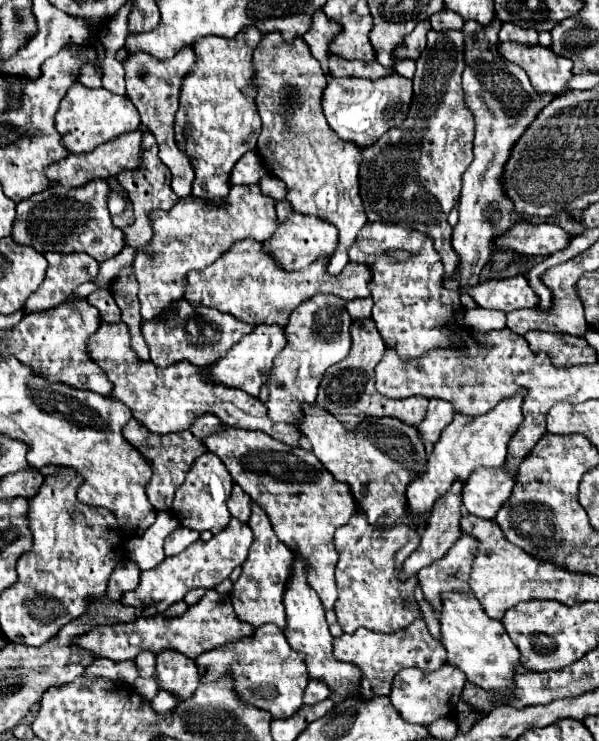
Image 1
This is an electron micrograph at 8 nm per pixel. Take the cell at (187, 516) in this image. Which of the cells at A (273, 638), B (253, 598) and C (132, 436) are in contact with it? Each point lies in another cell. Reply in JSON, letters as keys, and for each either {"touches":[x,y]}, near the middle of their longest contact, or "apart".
{"A":"apart","B":"apart","C":{"touches":[184,478]}}

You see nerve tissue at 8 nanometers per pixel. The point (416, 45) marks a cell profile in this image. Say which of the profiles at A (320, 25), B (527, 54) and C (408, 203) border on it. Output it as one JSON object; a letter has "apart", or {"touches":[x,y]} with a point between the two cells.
{"A":"apart","B":"apart","C":{"touches":[425,47]}}

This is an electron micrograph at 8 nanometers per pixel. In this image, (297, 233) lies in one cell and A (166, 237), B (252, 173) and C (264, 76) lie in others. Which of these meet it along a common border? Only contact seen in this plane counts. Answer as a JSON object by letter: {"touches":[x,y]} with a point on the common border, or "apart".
{"A":{"touches":[271,235]},"B":"apart","C":{"touches":[324,221]}}

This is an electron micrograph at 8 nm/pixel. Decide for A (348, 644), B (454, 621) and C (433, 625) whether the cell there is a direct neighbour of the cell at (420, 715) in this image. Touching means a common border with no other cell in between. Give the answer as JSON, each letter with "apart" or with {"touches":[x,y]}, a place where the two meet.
{"A":{"touches":[411,667]},"B":{"touches":[458,669]},"C":"apart"}

